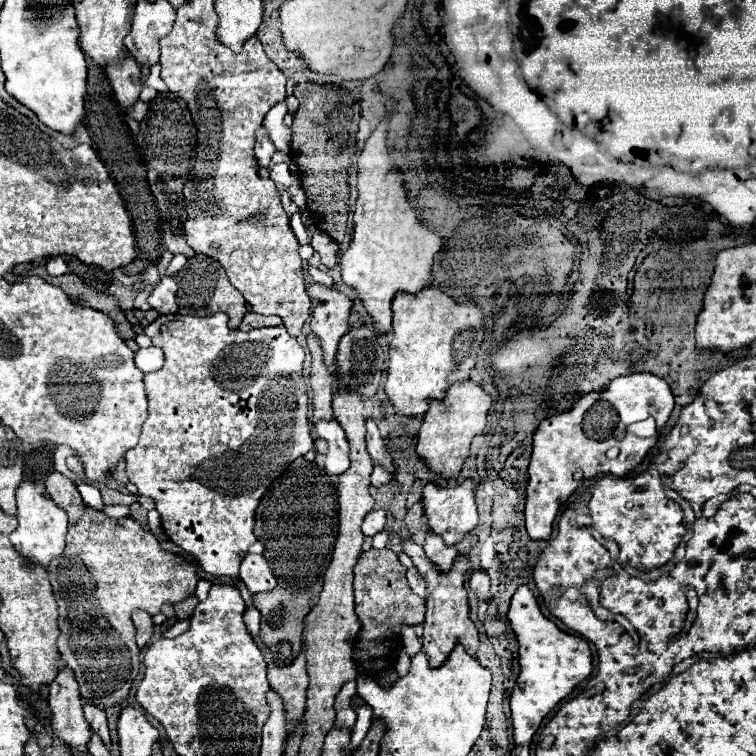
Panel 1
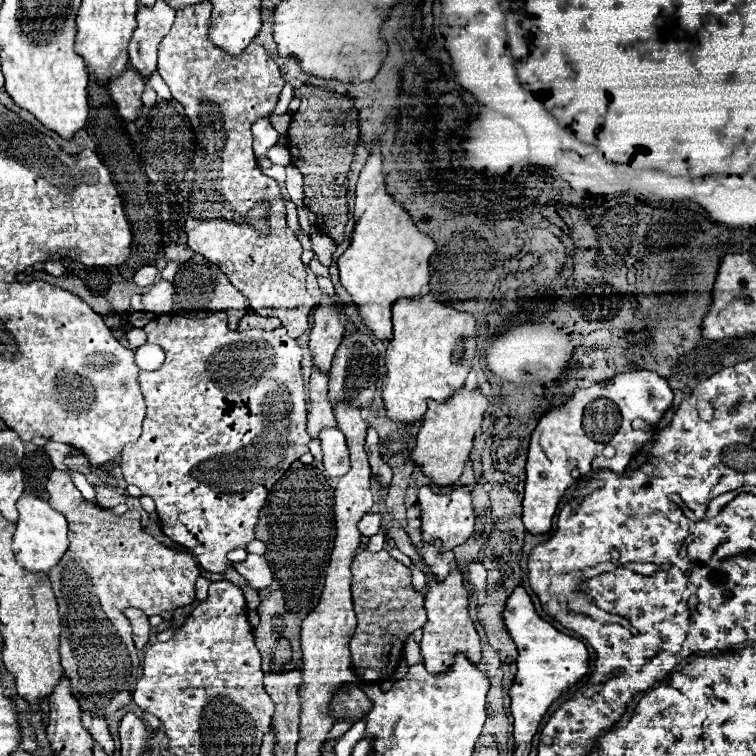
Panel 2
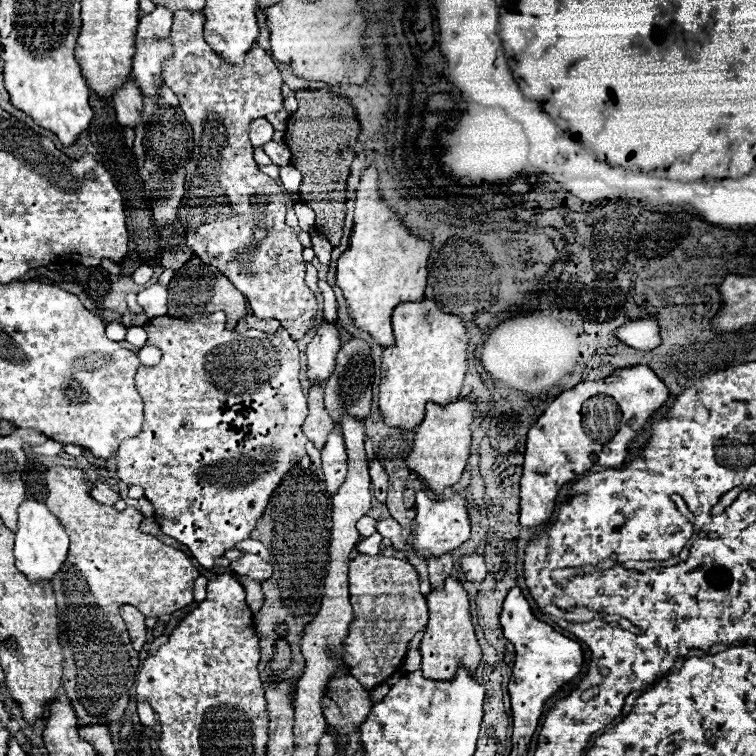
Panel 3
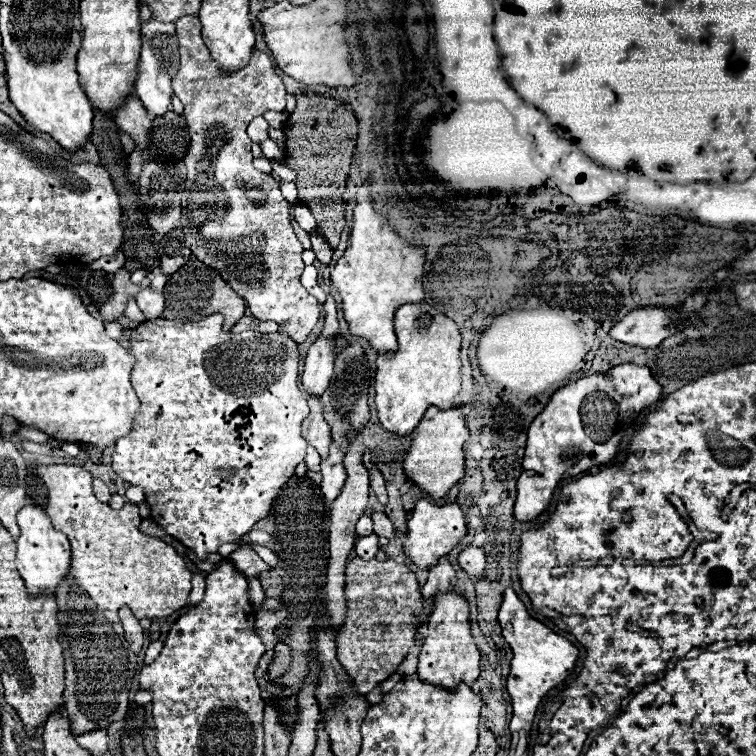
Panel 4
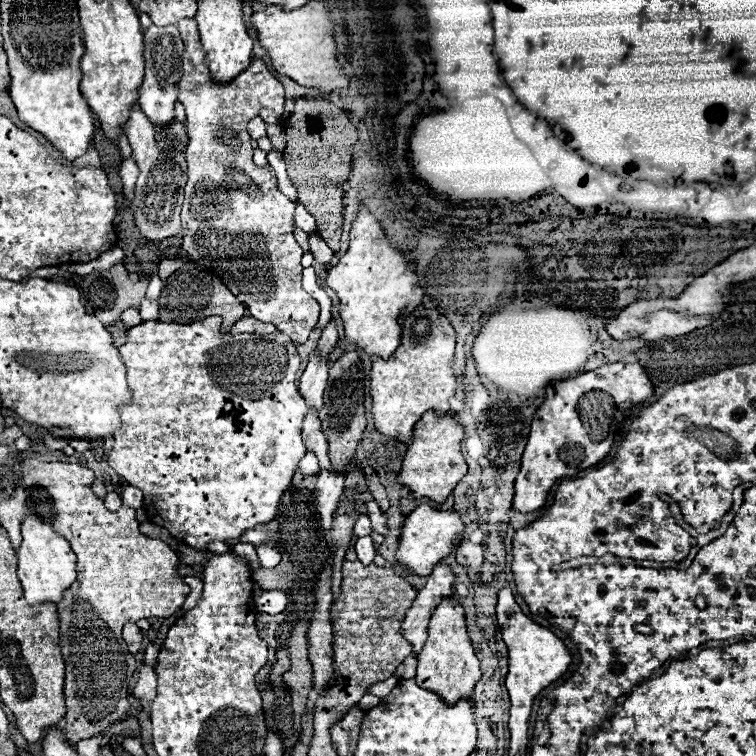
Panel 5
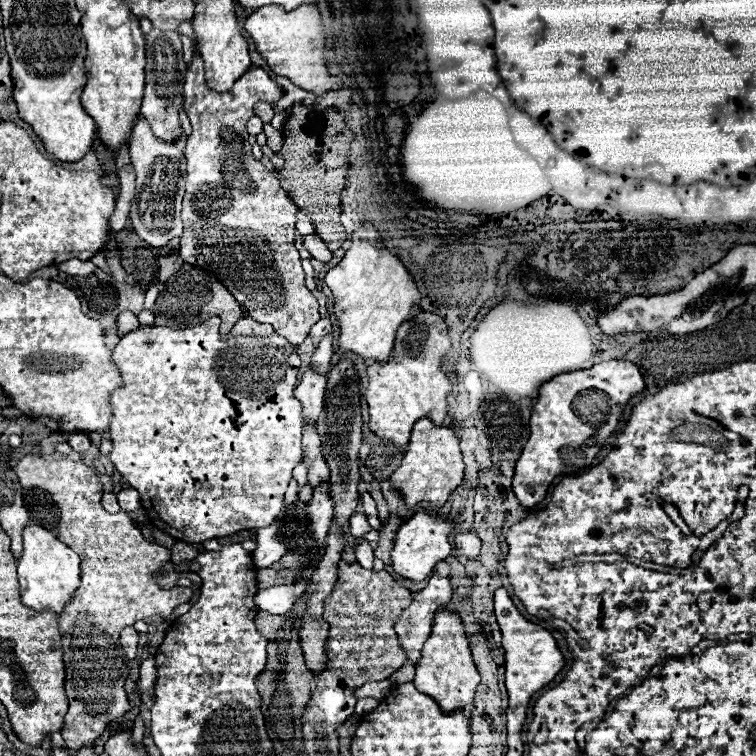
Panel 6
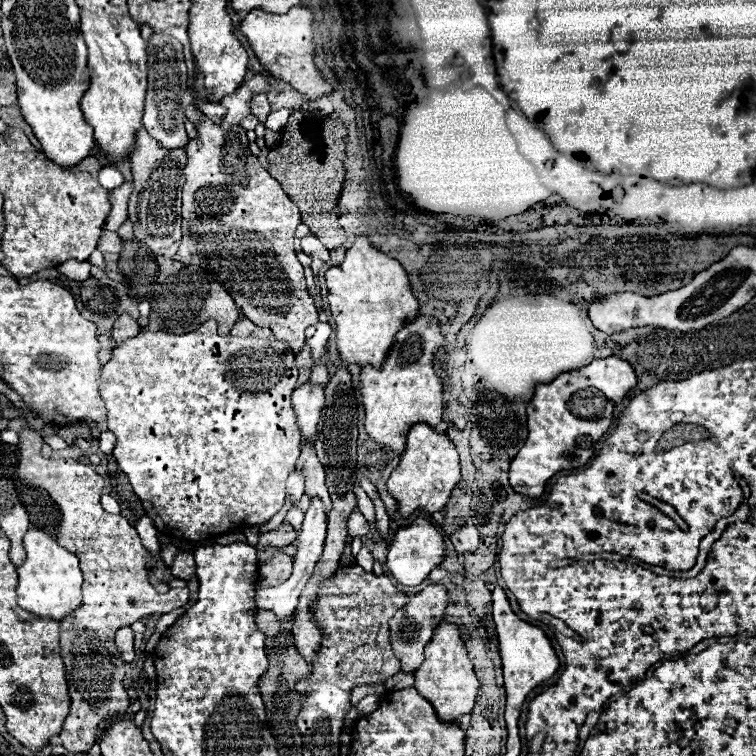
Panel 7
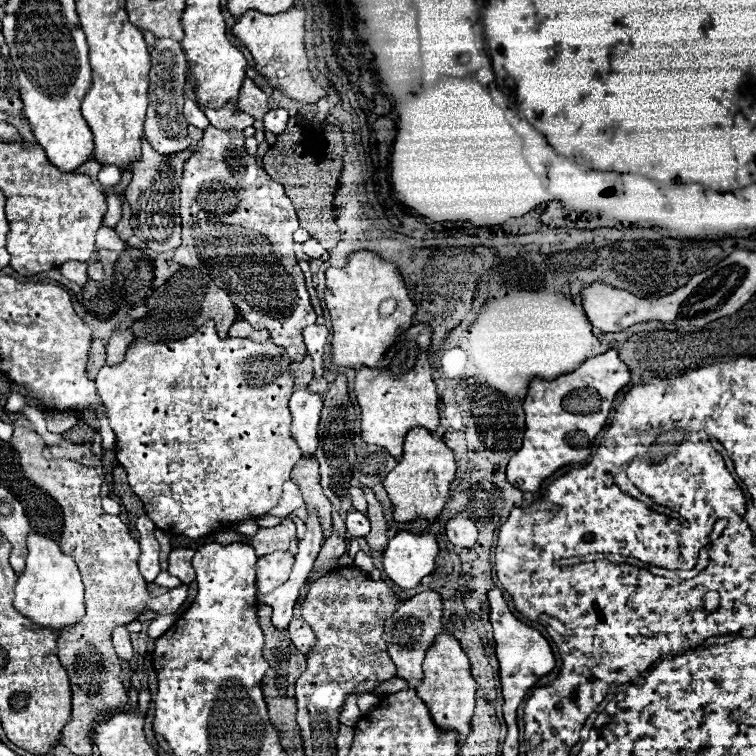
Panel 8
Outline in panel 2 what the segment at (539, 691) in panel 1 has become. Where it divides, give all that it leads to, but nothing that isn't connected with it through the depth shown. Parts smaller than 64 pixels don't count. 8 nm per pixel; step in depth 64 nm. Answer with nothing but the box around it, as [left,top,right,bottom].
[502,590,588,744]

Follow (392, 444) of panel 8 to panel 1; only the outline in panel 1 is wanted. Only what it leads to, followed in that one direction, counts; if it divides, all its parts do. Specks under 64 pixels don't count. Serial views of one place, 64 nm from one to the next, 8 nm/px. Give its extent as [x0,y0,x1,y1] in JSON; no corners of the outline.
[386,288,482,416]

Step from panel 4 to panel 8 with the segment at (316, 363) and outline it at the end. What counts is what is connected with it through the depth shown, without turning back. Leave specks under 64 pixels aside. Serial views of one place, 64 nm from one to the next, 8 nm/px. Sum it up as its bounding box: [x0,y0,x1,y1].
[290,390,322,456]

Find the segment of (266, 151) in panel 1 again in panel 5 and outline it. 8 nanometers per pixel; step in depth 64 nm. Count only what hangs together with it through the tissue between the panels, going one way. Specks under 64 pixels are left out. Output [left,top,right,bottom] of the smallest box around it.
[248,116,266,140]

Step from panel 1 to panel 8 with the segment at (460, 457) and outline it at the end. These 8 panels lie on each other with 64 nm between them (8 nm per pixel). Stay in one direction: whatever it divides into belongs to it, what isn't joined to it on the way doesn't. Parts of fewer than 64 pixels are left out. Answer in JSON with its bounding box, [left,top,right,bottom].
[384,428,456,522]

